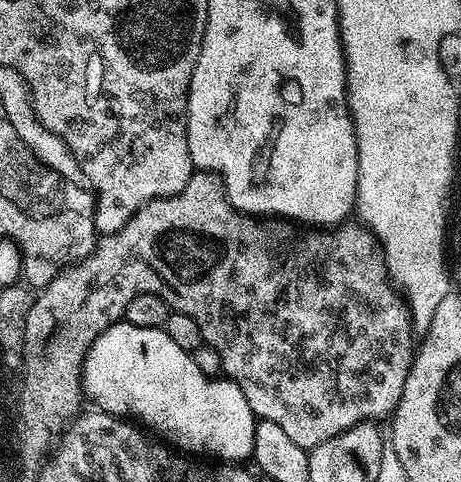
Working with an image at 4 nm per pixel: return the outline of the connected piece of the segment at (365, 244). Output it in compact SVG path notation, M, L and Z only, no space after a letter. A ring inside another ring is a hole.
M195 170L188 185L179 195L148 201L116 233L101 236L95 242L90 255L61 271L49 285L41 288L35 294L38 296L35 297L34 304L26 311L23 322L23 349L26 350L26 355L30 355L30 359L26 359L26 395L22 395L22 415L26 415L26 419L54 419L54 423L59 427L69 424L83 406L82 366L96 337L103 335L110 326L125 316L126 306L128 301L132 301L132 297L152 293L161 297L170 306L171 311L188 313L188 317L192 317L192 321L200 325L203 344L219 354L222 359L221 370L238 384L240 393L244 393L255 416L280 425L280 429L284 429L284 433L288 433L288 437L292 437L296 445L312 449L336 437L341 431L348 430L352 425L381 420L381 415L389 416L397 405L398 398L402 396L404 381L408 381L416 349L410 337L412 324L408 309L392 286L390 276L386 274L386 260L382 258L374 236L365 226L354 221L347 222L337 229L319 230L322 231L319 235L314 229L307 230L310 231L307 235L290 235L288 228L269 227L266 223L269 222L245 217L234 210L234 206L226 198L226 187L222 184L221 175L216 175L213 171Z

